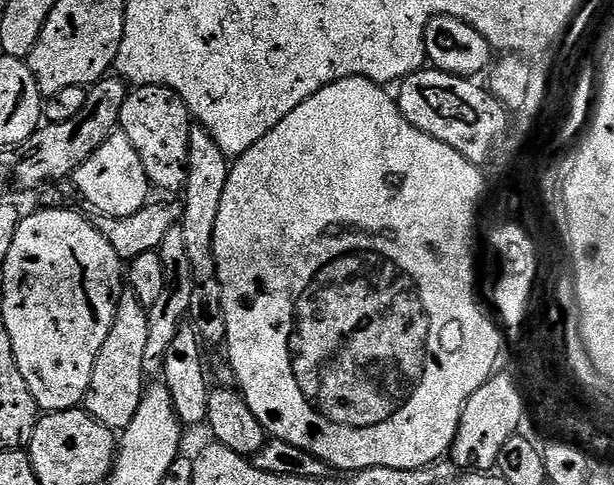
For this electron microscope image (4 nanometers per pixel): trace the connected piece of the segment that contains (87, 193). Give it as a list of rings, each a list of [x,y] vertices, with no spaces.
[[[121,132],[113,133],[81,168],[73,175],[73,183],[79,189],[79,194],[92,206],[92,211],[107,214],[111,218],[124,218],[133,216],[149,201],[149,195],[153,187],[147,179],[145,164],[141,164],[141,156],[137,156],[137,148],[129,144],[129,136]]]

